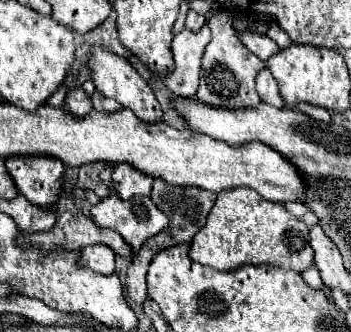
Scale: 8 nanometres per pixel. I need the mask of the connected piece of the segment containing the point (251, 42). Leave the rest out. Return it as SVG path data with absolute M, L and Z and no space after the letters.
M248 31L248 33L238 33L238 37L240 37L240 41L254 53L254 55L258 55L262 61L268 61L274 53L278 53L280 51L280 47L270 39L270 37L262 37L262 35L258 35L258 33L252 33L252 31Z

